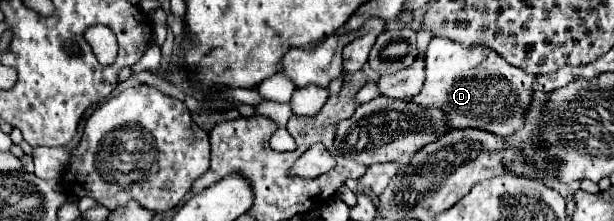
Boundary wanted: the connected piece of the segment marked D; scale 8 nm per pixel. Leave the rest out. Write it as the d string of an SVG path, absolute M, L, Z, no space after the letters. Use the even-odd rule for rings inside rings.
M435 36L427 46L425 86L413 102L437 106L447 114L451 128L479 128L497 136L509 136L523 128L523 114L531 104L535 76L505 62L493 48L463 48L453 40Z

